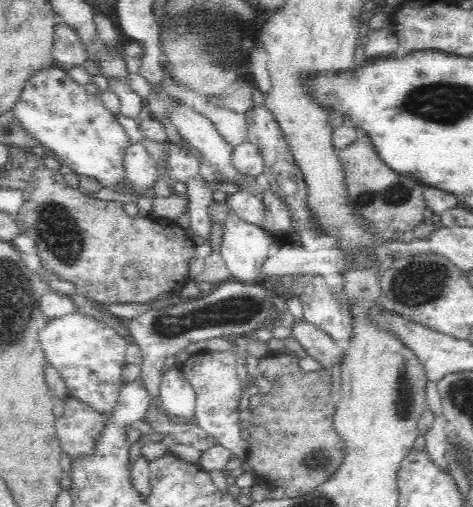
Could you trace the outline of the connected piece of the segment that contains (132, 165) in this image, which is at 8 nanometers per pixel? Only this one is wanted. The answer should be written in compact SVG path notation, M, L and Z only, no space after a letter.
M141 142L128 145L122 160L122 167L124 167L126 179L138 191L153 188L160 174L157 171L156 162Z

